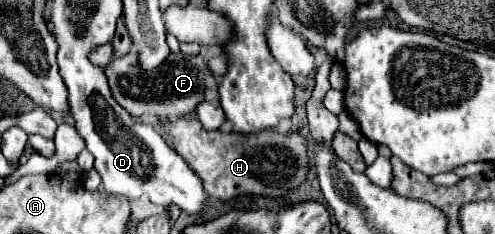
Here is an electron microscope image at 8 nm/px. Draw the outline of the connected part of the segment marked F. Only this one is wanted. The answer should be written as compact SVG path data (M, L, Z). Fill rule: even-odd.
M131 51L125 57L113 59L105 75L109 79L109 87L113 93L113 99L127 109L133 117L163 117L169 121L175 121L187 113L191 113L203 99L205 91L217 91L219 79L209 71L207 61L201 55L183 55L183 53L169 53L169 57L163 61L163 81L159 79L159 69L145 71L139 65L137 53Z

